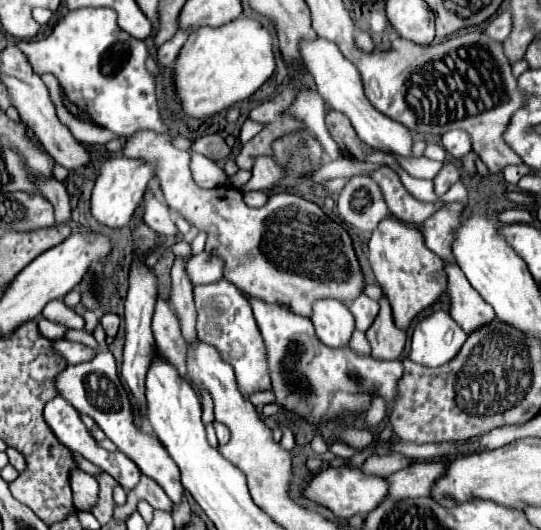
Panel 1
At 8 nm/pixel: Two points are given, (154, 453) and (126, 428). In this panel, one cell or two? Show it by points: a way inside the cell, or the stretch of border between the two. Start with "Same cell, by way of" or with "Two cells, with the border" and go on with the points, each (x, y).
Same cell, by way of (140, 440)

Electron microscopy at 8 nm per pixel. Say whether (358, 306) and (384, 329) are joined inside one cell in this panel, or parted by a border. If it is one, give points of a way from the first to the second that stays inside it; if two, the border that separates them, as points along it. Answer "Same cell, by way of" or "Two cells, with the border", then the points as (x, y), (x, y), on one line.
Two cells, with the border (365, 332), (372, 326), (374, 319), (376, 319), (376, 317), (378, 316), (380, 310), (379, 301)

